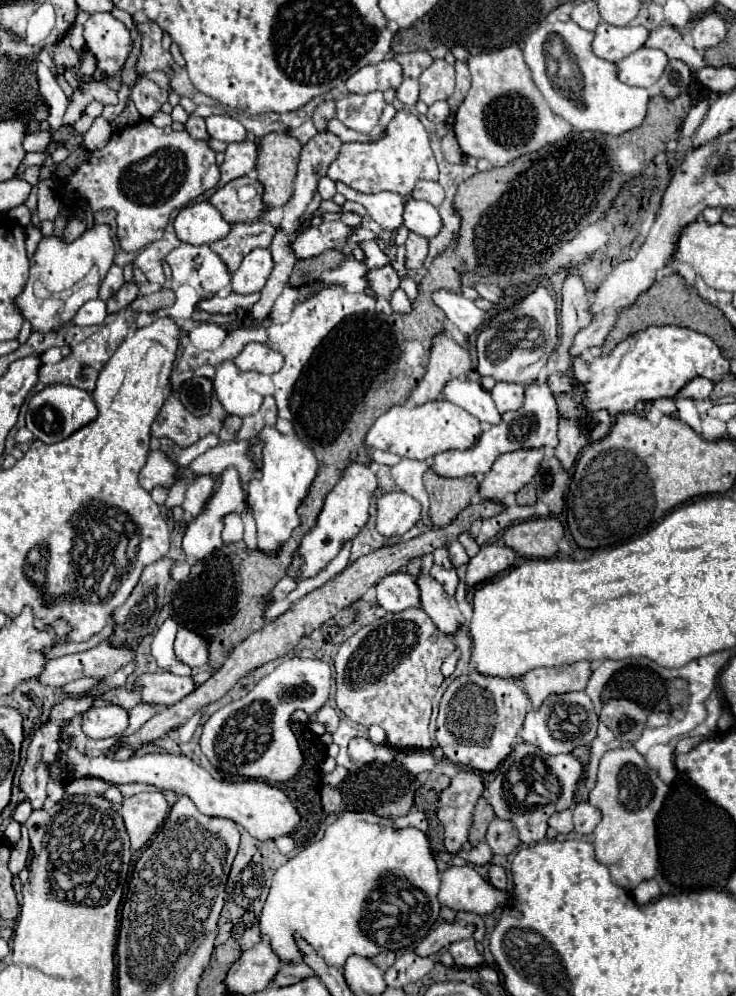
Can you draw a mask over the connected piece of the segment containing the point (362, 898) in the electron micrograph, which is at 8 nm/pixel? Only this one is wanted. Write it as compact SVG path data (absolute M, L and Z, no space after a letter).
M346 811L326 829L322 839L310 843L274 873L258 927L260 935L270 939L270 947L280 961L300 963L304 959L294 939L294 935L300 935L328 965L342 969L350 955L370 959L384 951L400 951L420 943L438 923L438 889L438 867L430 853L430 841L422 831L412 827L394 831L392 819L382 819L366 811Z

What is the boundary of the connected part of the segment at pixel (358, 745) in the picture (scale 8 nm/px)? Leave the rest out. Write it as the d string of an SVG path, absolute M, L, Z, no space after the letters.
M358 737L358 739L350 741L348 755L356 765L364 765L364 763L370 763L376 759L376 749L374 749L374 743L370 743L364 737Z

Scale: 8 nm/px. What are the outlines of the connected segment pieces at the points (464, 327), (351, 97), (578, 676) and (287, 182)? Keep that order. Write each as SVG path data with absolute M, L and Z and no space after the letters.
M438 291L432 299L464 335L476 333L486 321L486 311L478 309L472 299L466 299L460 293Z
M372 91L366 95L348 93L336 101L336 117L354 131L372 133L384 107L386 101L380 91Z
M578 661L574 665L538 667L520 675L524 691L532 703L532 709L540 709L548 695L560 695L570 691L582 691L590 679L590 663Z
M268 133L258 149L258 181L264 185L264 203L268 209L282 207L294 191L294 177L302 143L290 133Z

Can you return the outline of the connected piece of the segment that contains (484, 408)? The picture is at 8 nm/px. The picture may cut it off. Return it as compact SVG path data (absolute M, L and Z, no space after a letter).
M454 379L452 383L448 383L448 387L444 387L444 395L450 403L466 409L482 423L498 425L502 421L502 415L498 413L490 393L482 389L480 383L468 379Z

